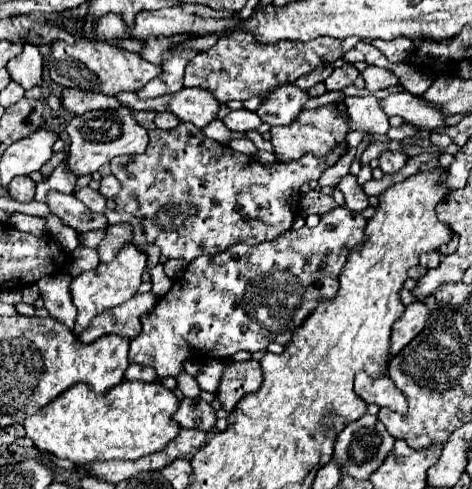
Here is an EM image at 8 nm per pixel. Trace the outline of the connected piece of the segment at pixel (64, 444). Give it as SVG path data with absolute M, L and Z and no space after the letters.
M121 381L105 395L95 395L87 385L79 383L45 405L39 413L27 417L23 425L37 449L53 453L59 459L69 459L73 465L111 459L135 461L155 451L163 451L169 441L179 435L181 427L173 419L177 409L179 399L159 381Z

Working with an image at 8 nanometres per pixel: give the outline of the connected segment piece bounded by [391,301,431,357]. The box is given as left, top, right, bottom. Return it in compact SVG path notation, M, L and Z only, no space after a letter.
M415 301L415 303L407 305L401 319L397 319L395 325L393 325L391 357L395 353L399 353L415 335L419 335L425 329L425 323L427 323L429 315L431 315L431 307L421 303L421 301Z

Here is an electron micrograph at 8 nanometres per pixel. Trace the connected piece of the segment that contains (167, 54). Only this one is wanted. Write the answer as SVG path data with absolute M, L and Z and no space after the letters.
M189 35L167 37L161 41L151 37L151 41L145 43L145 49L141 51L141 55L151 63L163 65L163 73L137 91L137 95L141 99L161 97L165 93L175 93L175 91L183 89L183 71L185 71L185 65L195 55L195 51L185 51L185 49L181 51L181 49L177 49L177 43L185 41L187 37Z

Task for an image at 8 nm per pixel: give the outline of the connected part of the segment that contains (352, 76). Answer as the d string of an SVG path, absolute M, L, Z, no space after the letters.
M345 63L343 67L335 69L335 71L327 77L327 81L325 81L327 91L339 91L339 89L343 89L343 87L347 87L347 85L353 85L353 81L357 79L357 75L359 75L359 71L355 69L355 65Z

